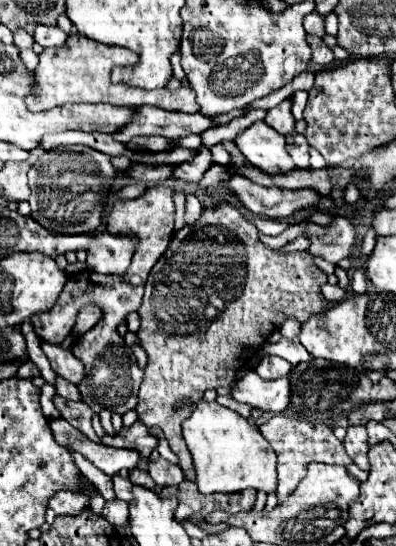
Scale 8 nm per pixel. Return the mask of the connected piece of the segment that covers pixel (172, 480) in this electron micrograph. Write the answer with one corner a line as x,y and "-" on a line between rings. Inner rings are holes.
157,460
149,464
149,474
157,486
177,486
183,482
183,472
177,464
169,464
165,460

